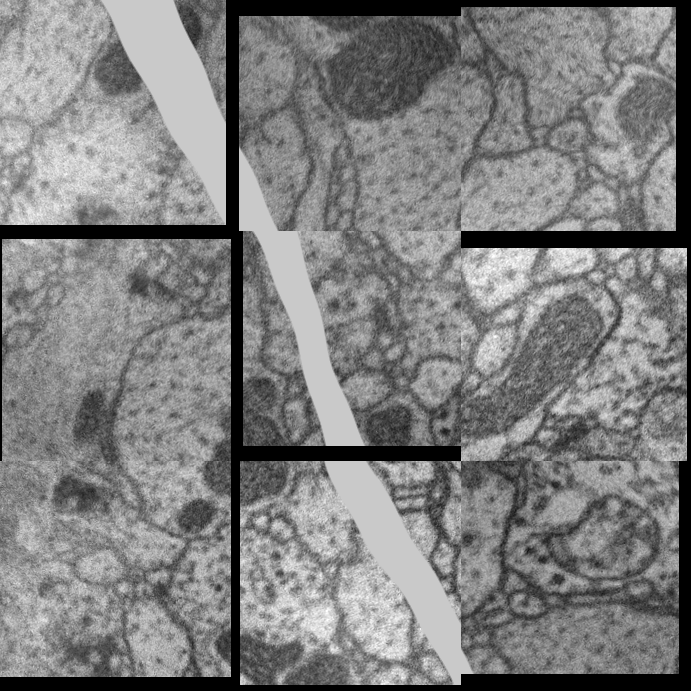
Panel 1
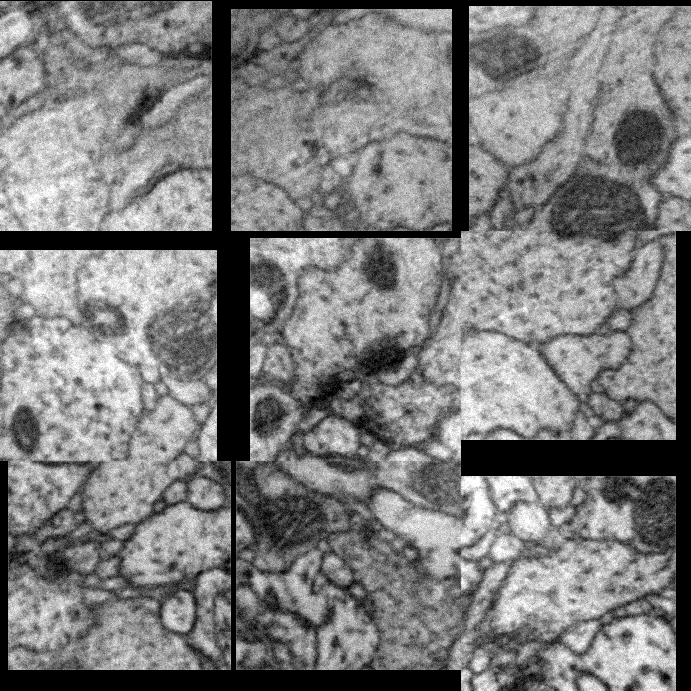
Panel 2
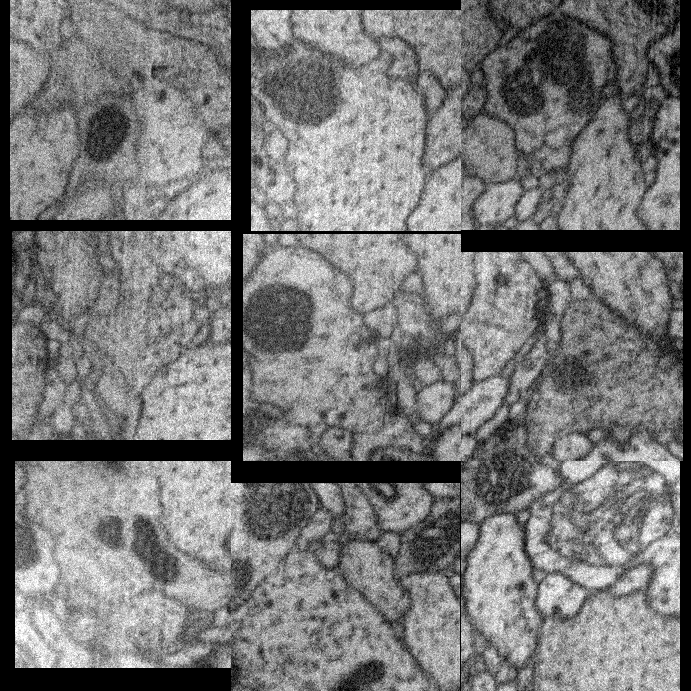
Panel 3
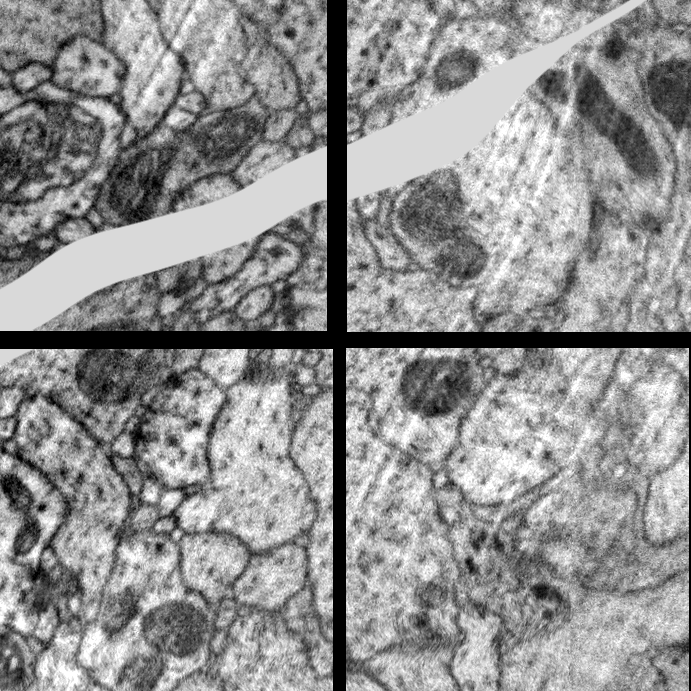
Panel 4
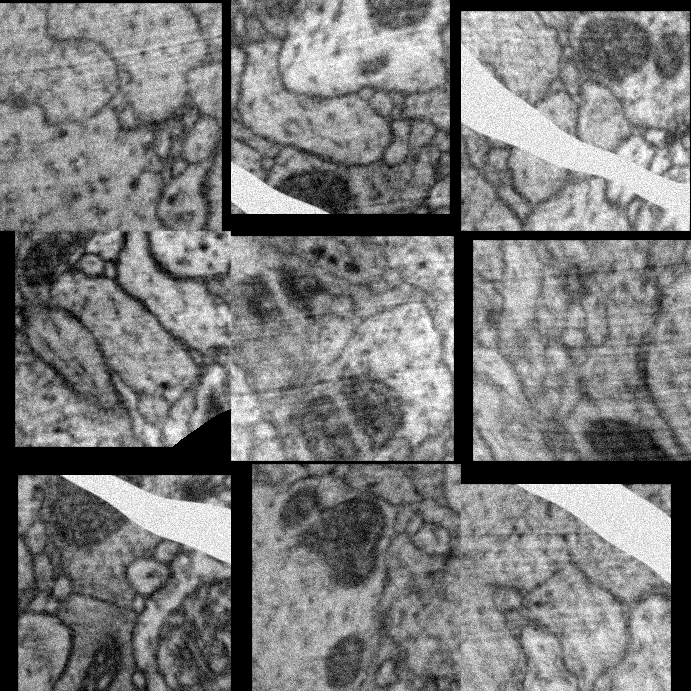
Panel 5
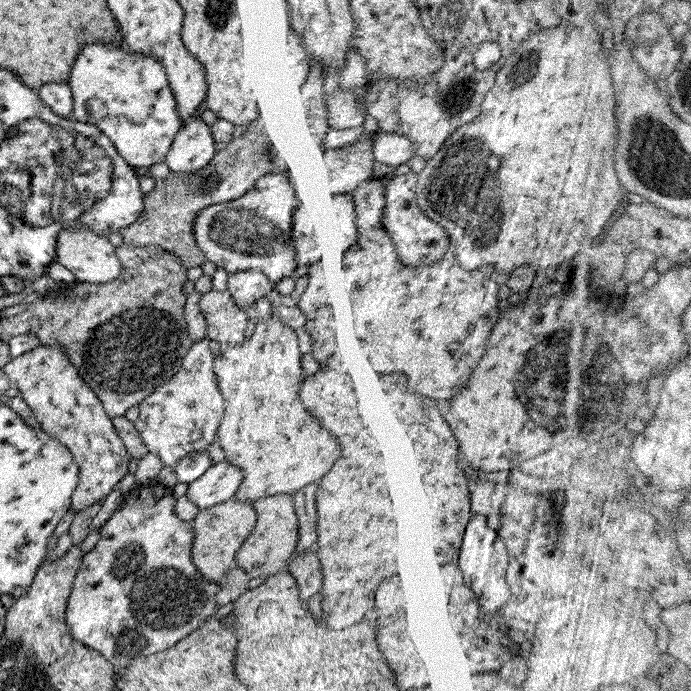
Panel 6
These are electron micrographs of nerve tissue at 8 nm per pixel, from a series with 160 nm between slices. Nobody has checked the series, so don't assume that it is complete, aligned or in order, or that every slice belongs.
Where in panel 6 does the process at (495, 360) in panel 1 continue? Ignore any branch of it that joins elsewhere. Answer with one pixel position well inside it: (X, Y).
(226, 323)

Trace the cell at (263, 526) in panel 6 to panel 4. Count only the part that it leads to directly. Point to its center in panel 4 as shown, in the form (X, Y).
(270, 577)

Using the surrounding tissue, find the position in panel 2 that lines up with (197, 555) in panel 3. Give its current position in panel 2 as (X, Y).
(66, 265)

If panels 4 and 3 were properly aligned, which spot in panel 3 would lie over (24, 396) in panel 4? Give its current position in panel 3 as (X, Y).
(655, 355)

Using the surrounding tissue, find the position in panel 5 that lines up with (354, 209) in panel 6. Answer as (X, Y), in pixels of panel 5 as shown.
(427, 472)

